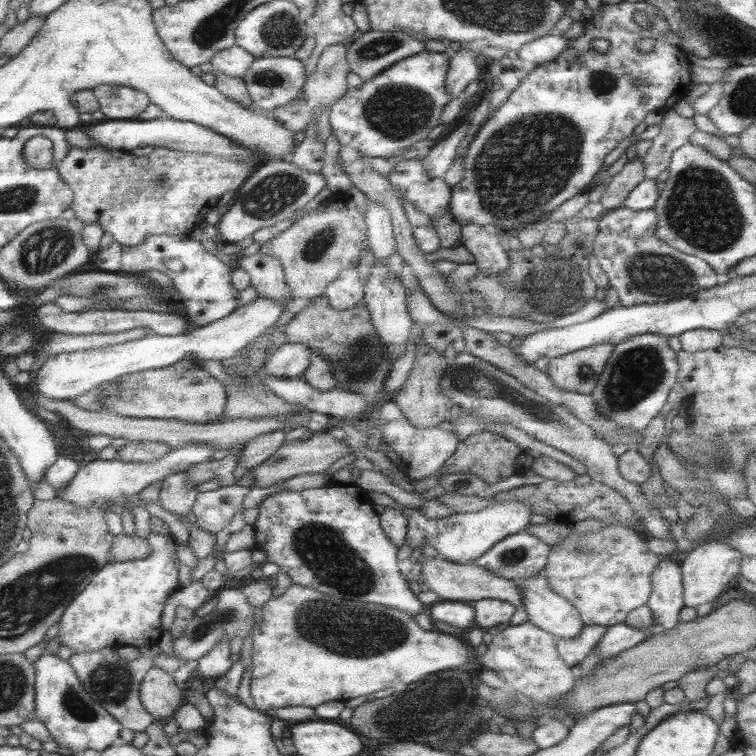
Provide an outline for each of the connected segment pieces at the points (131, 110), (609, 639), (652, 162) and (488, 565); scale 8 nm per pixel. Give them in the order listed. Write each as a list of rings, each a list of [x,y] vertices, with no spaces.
[[[101,85],[91,90],[99,102],[99,110],[106,120],[136,120],[151,103],[144,95],[124,86]]]
[[[626,623],[607,627],[606,634],[602,636],[600,642],[598,642],[592,651],[596,651],[601,661],[603,661],[605,658],[610,658],[615,654],[624,652],[624,650],[640,644],[640,642],[646,640],[649,636],[652,636],[656,628],[656,623],[653,624],[652,628],[645,631],[632,628]]]
[[[673,108],[665,111],[659,122],[659,133],[652,139],[652,146],[641,160],[644,178],[655,180],[662,170],[666,170],[674,150],[688,143],[689,136],[696,130],[692,118],[682,117]]]
[[[526,532],[511,534],[496,542],[474,563],[504,580],[530,579],[543,571],[550,546]]]

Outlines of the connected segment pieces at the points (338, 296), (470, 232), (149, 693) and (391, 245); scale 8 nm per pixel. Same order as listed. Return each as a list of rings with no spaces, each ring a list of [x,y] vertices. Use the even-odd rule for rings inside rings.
[[[357,269],[340,271],[338,276],[327,284],[323,296],[336,310],[348,310],[363,299],[365,285],[358,276]]]
[[[468,223],[462,227],[461,244],[474,256],[481,274],[502,274],[508,270],[509,251],[496,230]]]
[[[152,667],[139,686],[139,697],[144,710],[155,721],[170,717],[184,703],[184,693],[174,681],[172,673]]]
[[[377,202],[367,203],[365,212],[366,238],[369,251],[377,262],[390,258],[397,252],[397,244],[393,234],[392,219],[389,210]]]

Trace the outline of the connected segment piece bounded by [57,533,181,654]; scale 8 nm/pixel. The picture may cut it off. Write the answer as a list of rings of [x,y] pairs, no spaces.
[[[150,533],[147,536],[147,541],[149,547],[150,556],[144,559],[137,559],[134,561],[116,561],[115,563],[109,563],[104,566],[94,577],[92,580],[84,587],[84,590],[80,591],[80,594],[77,594],[71,603],[68,603],[68,606],[64,609],[62,613],[61,619],[58,623],[58,640],[60,640],[60,644],[62,646],[68,646],[70,650],[72,650],[72,654],[78,654],[79,652],[96,652],[97,650],[102,650],[103,648],[110,649],[119,649],[122,646],[134,646],[136,648],[142,648],[143,646],[150,646],[151,644],[156,645],[158,640],[160,640],[160,636],[162,635],[162,628],[160,623],[160,618],[162,616],[162,610],[164,608],[164,604],[166,604],[166,600],[173,596],[173,594],[181,588],[180,580],[178,577],[178,558],[176,553],[176,545],[171,543],[168,540],[168,537],[163,534]]]

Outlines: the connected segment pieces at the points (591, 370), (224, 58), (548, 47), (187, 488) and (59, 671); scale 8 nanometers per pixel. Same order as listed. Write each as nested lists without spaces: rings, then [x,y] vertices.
[[[612,343],[597,344],[552,358],[546,374],[562,390],[591,394],[614,347]]]
[[[234,44],[226,50],[215,52],[209,62],[213,65],[213,72],[221,72],[228,77],[243,79],[256,59],[247,50]]]
[[[552,32],[527,42],[517,50],[521,61],[530,61],[534,64],[544,64],[553,61],[569,47],[569,39],[562,37],[560,33]]]
[[[178,472],[169,475],[160,484],[160,498],[158,505],[163,510],[172,514],[176,514],[178,518],[184,515],[191,515],[191,509],[198,496],[196,488],[198,485],[194,485],[190,481],[190,477],[186,475],[186,472]]]
[[[44,651],[33,663],[35,668],[35,710],[33,716],[43,722],[49,738],[57,746],[81,755],[84,750],[102,752],[120,736],[120,723],[82,688],[71,664],[56,653]]]

